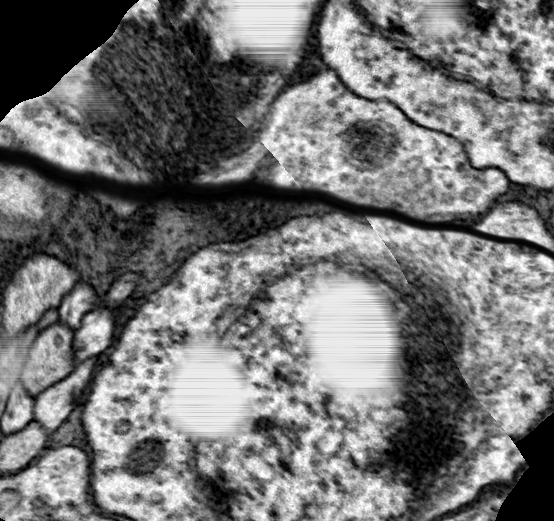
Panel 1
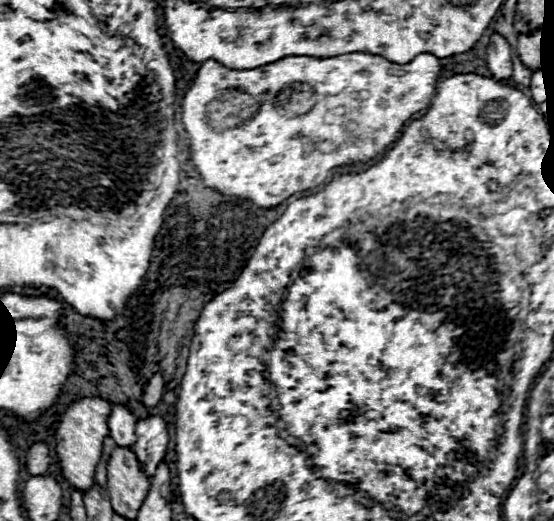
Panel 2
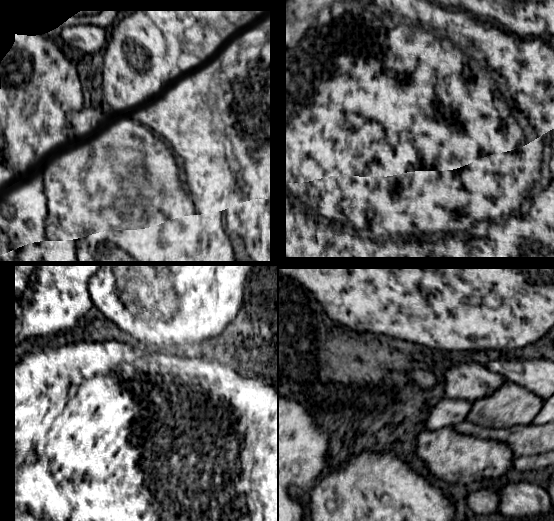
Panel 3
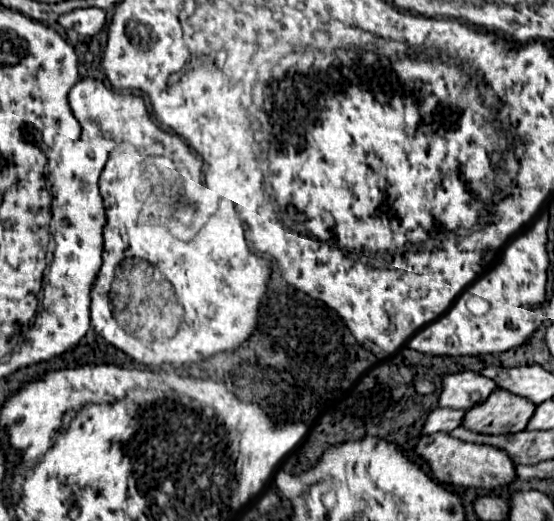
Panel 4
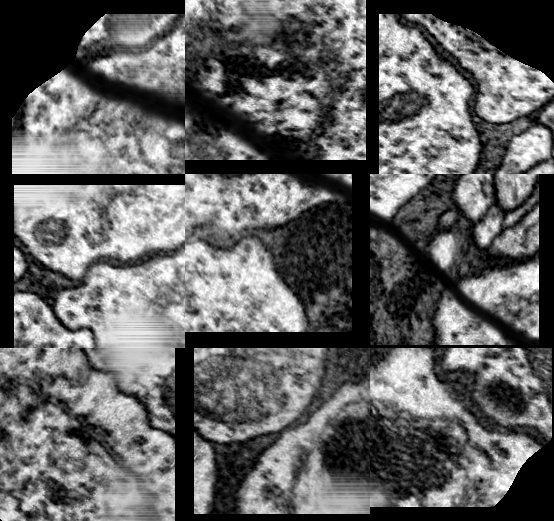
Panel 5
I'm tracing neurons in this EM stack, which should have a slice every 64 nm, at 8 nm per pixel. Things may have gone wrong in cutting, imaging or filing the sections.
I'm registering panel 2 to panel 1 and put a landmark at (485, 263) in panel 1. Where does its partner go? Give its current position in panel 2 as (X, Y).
(466, 155)

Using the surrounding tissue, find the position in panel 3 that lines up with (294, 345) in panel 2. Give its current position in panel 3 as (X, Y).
(359, 218)

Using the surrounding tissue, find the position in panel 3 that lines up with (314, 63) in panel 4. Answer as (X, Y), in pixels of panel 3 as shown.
(309, 40)

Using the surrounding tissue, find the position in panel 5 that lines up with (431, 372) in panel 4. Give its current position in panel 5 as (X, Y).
(435, 210)

